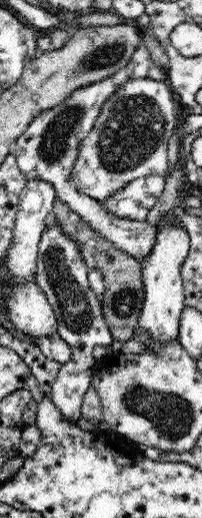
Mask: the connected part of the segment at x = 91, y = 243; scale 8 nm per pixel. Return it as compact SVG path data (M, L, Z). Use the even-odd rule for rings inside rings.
M58 198L54 201L53 212L58 226L62 227L62 230L78 244L78 250L86 265L90 269L96 268L102 272L105 285L104 295L101 299L102 313L110 328L112 338L116 342L131 340L134 337L134 328L138 326L145 294L141 263L130 254L118 249Z

